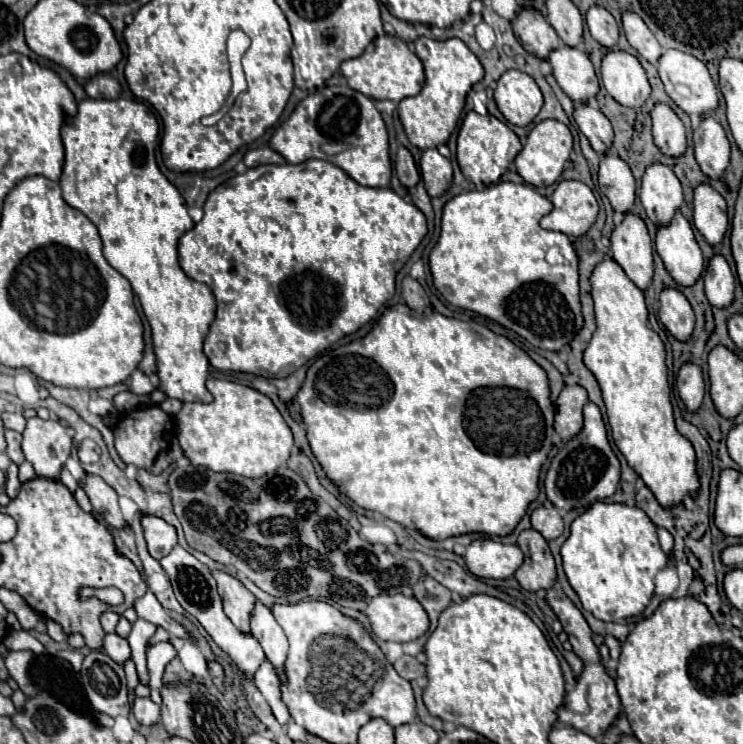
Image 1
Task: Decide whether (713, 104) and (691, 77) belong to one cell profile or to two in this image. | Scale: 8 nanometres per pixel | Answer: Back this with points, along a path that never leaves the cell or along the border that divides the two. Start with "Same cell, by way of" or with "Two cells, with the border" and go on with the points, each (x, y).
Same cell, by way of (700, 91)

